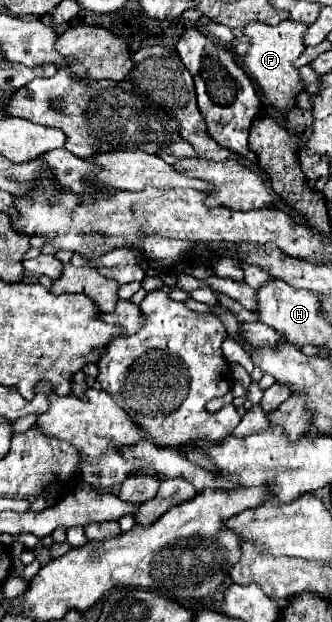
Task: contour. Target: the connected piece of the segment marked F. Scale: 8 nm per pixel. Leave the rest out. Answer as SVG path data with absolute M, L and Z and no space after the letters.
M282 20L278 26L250 22L244 28L244 34L250 38L250 48L244 56L246 72L258 84L266 100L276 108L282 108L282 110L294 108L298 92L304 90L298 70L292 66L292 62L304 52L302 34L306 28L308 28L306 24L296 24L294 20Z

